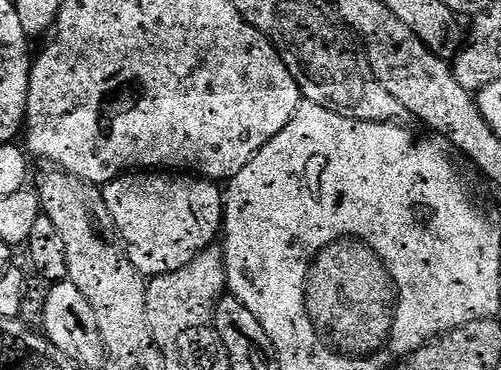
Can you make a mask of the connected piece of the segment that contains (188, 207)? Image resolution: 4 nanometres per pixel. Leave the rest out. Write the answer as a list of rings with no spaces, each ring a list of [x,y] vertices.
[[[142,169],[137,173],[127,173],[119,175],[118,178],[113,179],[108,184],[101,188],[104,201],[108,205],[108,213],[112,213],[112,221],[116,225],[119,236],[130,256],[132,265],[136,265],[136,269],[142,275],[147,277],[157,277],[164,273],[172,273],[176,269],[184,269],[184,265],[191,263],[196,256],[204,249],[215,246],[217,237],[219,238],[220,232],[224,227],[224,191],[217,182],[209,179],[203,179],[193,173],[163,173],[158,169]]]

